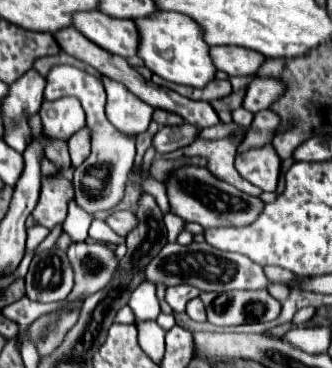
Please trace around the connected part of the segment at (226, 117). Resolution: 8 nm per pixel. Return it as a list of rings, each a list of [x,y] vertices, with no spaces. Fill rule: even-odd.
[[[241,90],[241,92],[233,92],[231,96],[227,96],[227,98],[223,98],[223,100],[217,100],[217,102],[211,104],[211,106],[217,110],[217,116],[221,118],[221,122],[229,124],[229,122],[233,122],[231,112],[241,106],[241,100],[243,100],[243,90]]]

